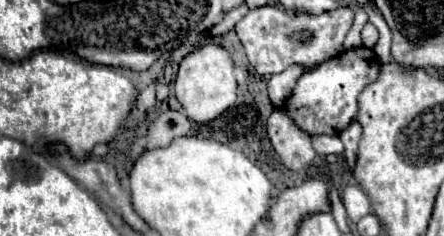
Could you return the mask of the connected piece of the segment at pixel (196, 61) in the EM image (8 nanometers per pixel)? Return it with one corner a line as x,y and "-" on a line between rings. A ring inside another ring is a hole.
207,43
187,53
179,63
179,71
175,79
175,95
179,103
183,105
185,113
197,123
209,123
217,115
221,115
225,109
235,105
237,81
235,81
233,59
229,51
221,45

